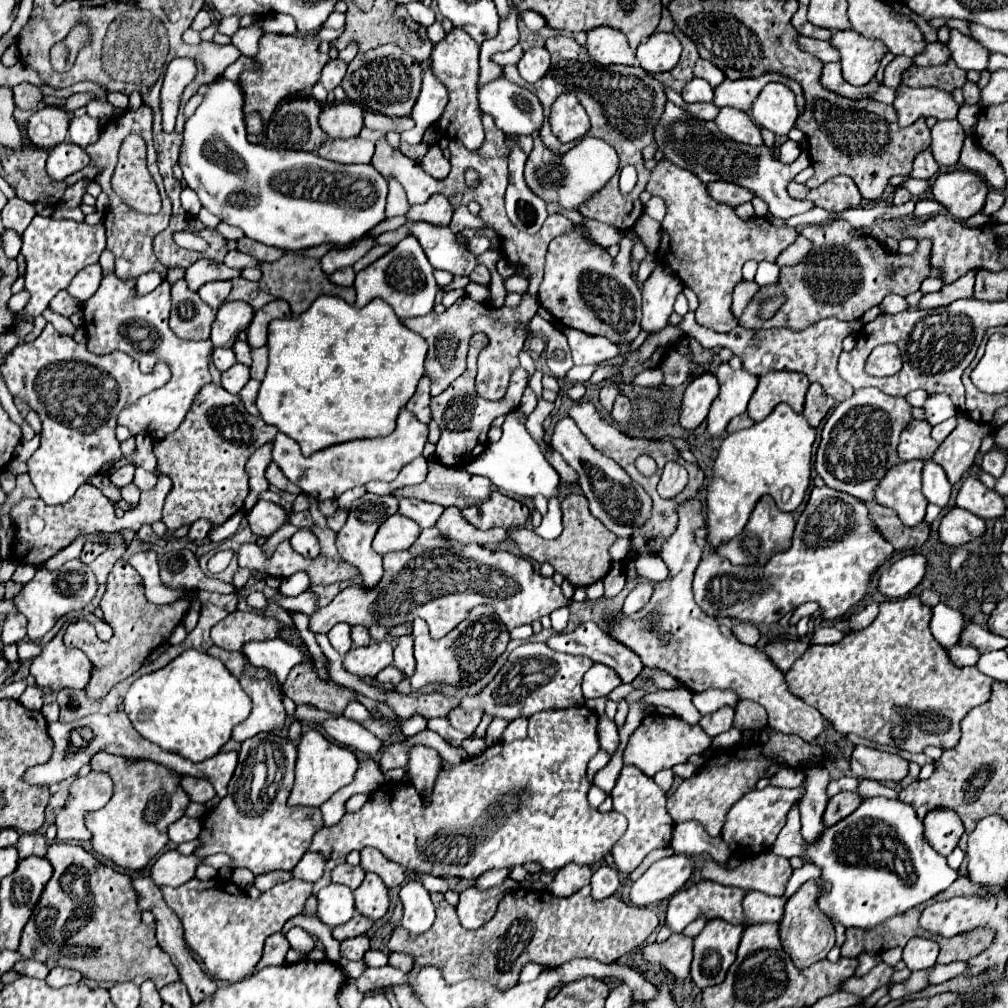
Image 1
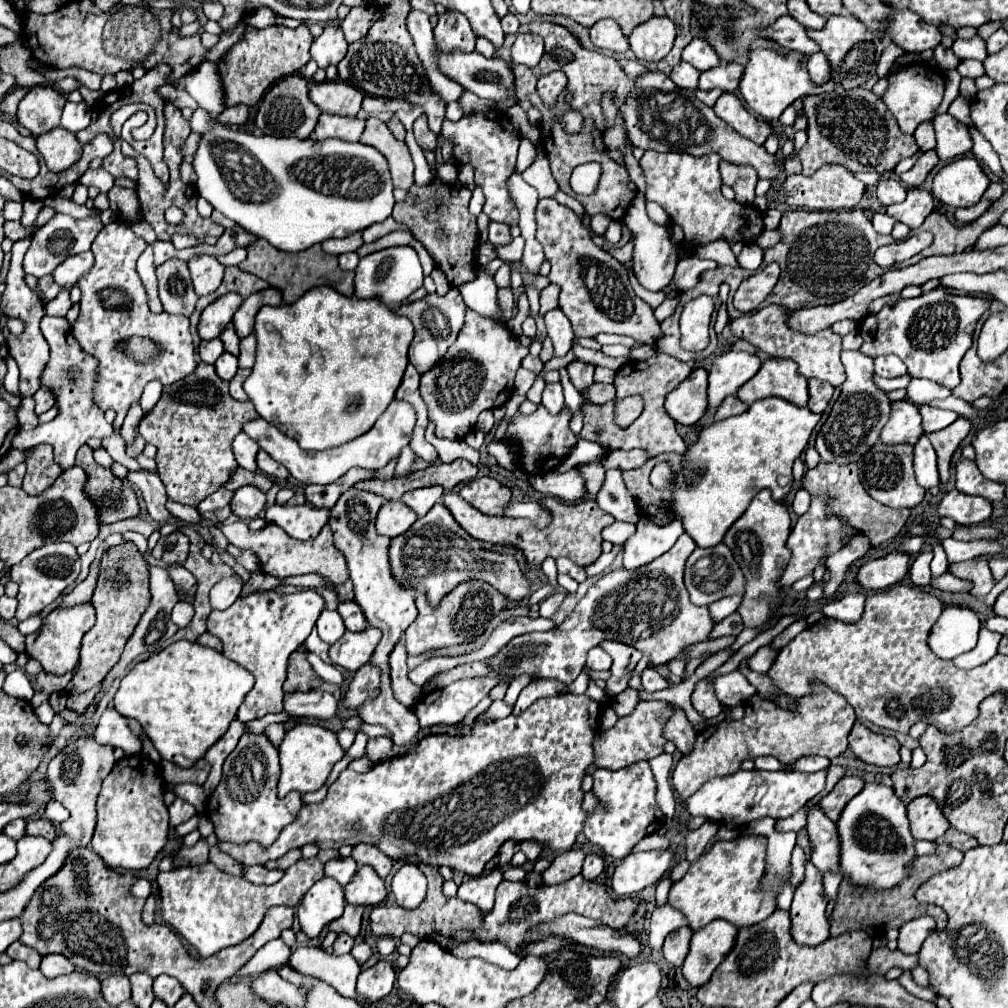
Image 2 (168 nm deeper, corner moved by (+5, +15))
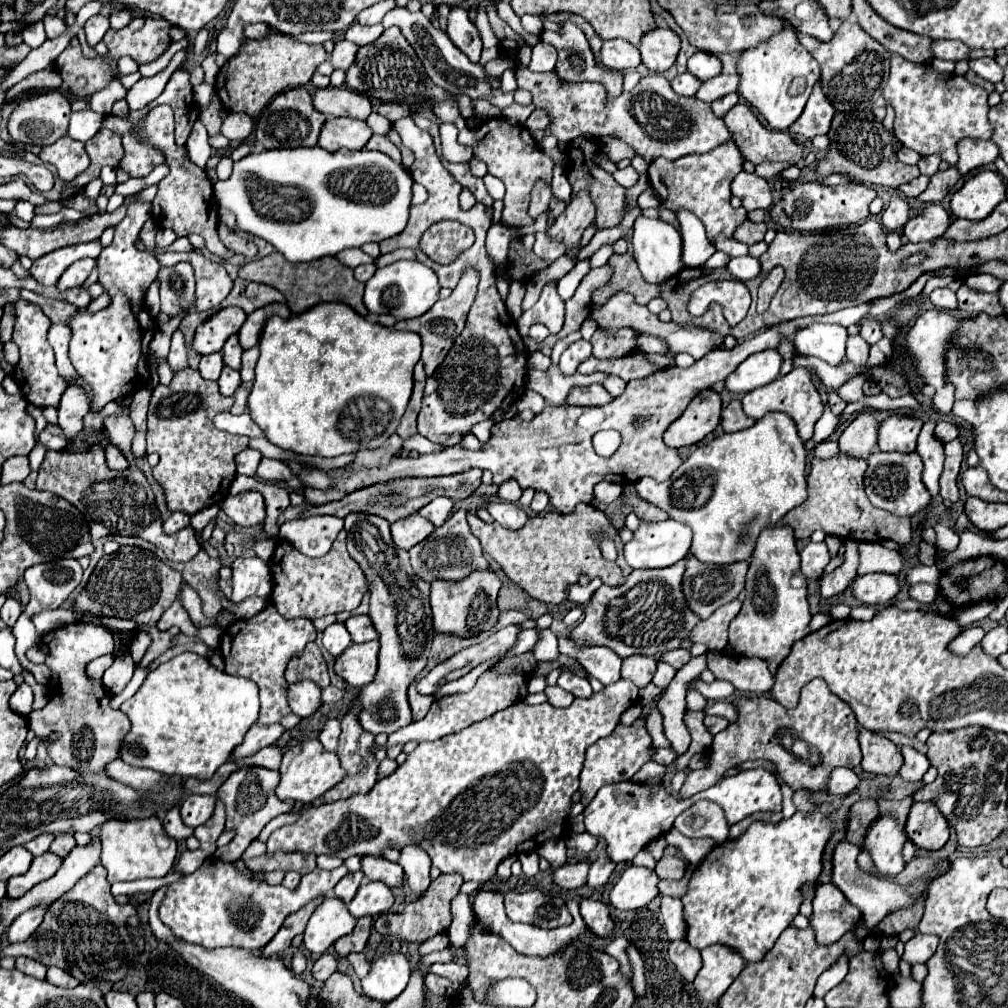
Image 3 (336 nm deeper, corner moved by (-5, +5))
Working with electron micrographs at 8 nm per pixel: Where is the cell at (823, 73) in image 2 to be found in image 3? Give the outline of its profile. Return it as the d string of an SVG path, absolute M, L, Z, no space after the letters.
M815 83L813 93L807 101L807 107L803 109L803 115L793 123L793 127L789 127L789 131L799 133L807 139L815 135L825 135L829 131L833 113L835 113L835 107L827 99L827 95L823 95L821 83Z

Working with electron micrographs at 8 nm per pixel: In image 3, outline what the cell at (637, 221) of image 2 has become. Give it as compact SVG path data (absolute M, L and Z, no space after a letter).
M639 215L635 219L633 251L635 251L633 255L639 265L639 271L643 273L643 279L647 283L663 283L663 279L671 279L671 275L679 275L677 271L681 271L685 267L681 261L681 251L683 251L681 235L673 225L669 225L661 219L651 219L645 215Z

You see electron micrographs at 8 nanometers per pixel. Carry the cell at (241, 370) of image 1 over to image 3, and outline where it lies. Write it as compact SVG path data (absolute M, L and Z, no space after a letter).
M223 367L223 373L221 373L221 377L219 377L217 383L219 383L219 389L221 389L223 395L233 395L237 391L241 379L239 379L239 373L235 369Z

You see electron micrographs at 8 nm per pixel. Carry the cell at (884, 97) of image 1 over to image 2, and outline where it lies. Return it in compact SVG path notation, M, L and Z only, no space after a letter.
M751 49L749 59L739 81L739 91L751 111L765 117L767 121L779 119L779 115L799 97L835 91L840 85L829 80L823 85L812 83L805 65L801 65L801 52L791 50L777 53L777 49Z

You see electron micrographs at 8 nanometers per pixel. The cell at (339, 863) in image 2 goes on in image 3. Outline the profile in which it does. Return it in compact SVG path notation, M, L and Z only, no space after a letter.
M361 871L347 873L347 875L335 885L333 891L335 891L335 895L337 895L339 899L343 899L345 903L349 903L349 901L355 897L355 893L357 893L361 881L363 881L363 873L361 873Z

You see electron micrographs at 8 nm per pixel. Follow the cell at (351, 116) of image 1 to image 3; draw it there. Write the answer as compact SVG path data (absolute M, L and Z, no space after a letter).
M325 87L313 95L313 105L329 117L355 117L365 121L371 115L371 101L347 87Z

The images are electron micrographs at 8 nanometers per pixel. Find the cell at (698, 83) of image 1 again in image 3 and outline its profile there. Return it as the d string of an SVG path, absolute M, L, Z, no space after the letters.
M683 73L683 75L677 75L673 81L671 81L671 87L675 93L679 95L685 95L685 97L691 97L699 91L701 87L701 81L695 79L695 75L689 75L689 73Z

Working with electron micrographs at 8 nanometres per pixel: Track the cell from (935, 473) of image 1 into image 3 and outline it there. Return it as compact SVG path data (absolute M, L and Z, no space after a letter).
M927 421L919 433L919 441L917 441L917 453L923 459L925 471L923 471L923 483L927 487L927 491L937 497L939 495L939 477L943 471L943 443L939 439L935 439L933 435L935 429L935 421Z

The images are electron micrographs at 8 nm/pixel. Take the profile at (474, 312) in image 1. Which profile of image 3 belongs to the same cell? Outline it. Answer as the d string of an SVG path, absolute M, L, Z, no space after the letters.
M467 269L465 275L461 277L459 285L453 289L453 293L445 299L445 301L437 301L427 313L415 317L415 319L405 319L395 323L395 329L403 329L403 331L415 331L421 335L423 339L423 353L421 353L421 361L425 365L427 375L433 375L433 371L439 367L439 363L445 359L447 351L451 349L455 337L463 331L465 327L465 319L467 319L467 311L475 299L475 291L477 291L477 273L473 269Z

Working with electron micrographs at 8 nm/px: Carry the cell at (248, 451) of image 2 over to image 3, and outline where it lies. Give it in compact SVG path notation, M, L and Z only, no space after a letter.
M243 449L243 451L235 457L237 473L255 477L257 467L259 467L259 463L261 463L261 457L263 457L263 455L261 455L261 451L257 451L257 449Z

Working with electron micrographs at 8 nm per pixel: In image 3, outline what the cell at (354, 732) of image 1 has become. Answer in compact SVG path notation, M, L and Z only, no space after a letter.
M309 679L299 681L295 685L289 685L289 695L287 697L289 697L291 711L301 719L313 717L315 713L323 711L321 689Z

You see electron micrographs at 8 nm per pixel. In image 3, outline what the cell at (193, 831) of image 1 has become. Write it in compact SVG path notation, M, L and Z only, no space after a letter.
M187 795L181 803L181 817L187 827L203 825L215 809L215 795Z

